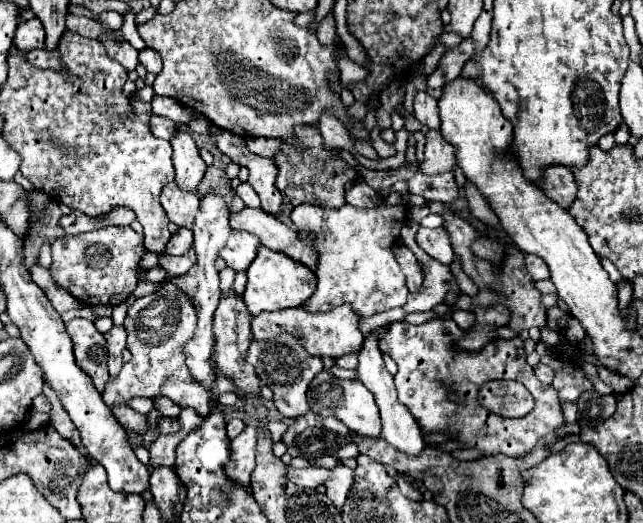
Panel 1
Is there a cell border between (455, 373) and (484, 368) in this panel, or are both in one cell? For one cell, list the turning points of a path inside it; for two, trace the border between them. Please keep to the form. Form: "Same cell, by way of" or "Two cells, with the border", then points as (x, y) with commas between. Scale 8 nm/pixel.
Same cell, by way of (470, 371)

